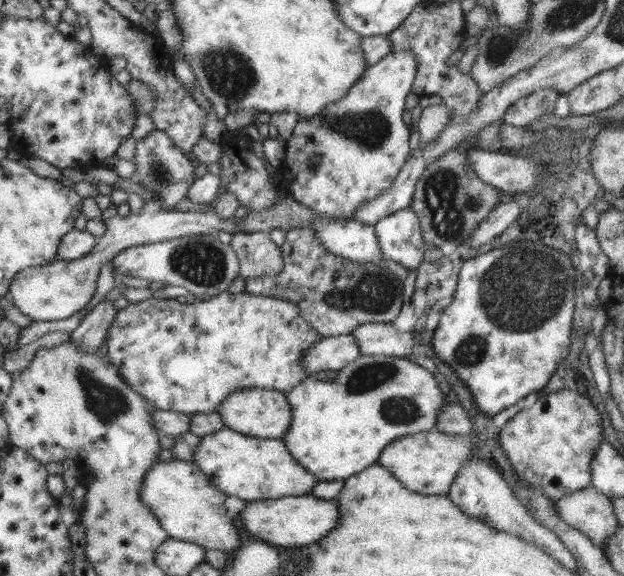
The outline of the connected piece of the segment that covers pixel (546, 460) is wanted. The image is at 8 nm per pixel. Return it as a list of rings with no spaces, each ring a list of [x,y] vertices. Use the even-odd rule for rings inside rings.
[[[563,389],[547,394],[544,398],[539,397],[530,408],[523,408],[517,416],[509,419],[501,430],[499,445],[521,480],[556,501],[591,485],[590,462],[593,453],[599,450],[599,446],[605,441],[601,415],[593,407],[593,402],[579,392]]]

